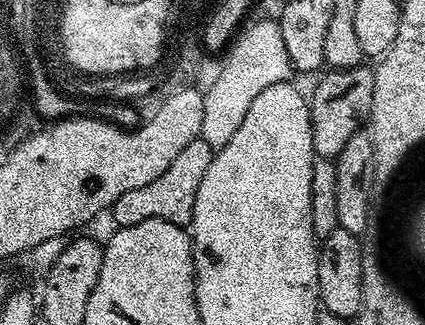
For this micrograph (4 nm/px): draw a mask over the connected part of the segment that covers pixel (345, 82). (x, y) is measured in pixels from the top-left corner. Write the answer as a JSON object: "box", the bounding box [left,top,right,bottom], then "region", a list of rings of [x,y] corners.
{"box":[308,65,375,161],"region":[[[368,65],[341,71],[328,69],[319,76],[321,79],[317,81],[312,95],[310,91],[308,104],[312,122],[312,149],[319,158],[335,161],[342,149],[346,149],[350,137],[354,137],[354,133],[358,133],[371,120],[375,76],[375,70]]]}

